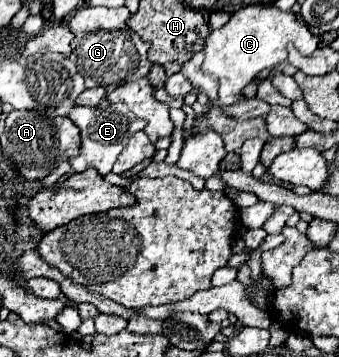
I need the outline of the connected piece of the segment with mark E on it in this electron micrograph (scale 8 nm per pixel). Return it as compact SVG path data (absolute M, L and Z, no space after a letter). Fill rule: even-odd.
M104 99L102 105L92 107L92 109L90 107L76 107L68 117L80 127L80 133L82 133L80 155L70 159L72 169L74 171L84 171L88 167L94 167L94 169L100 171L100 175L108 175L112 171L112 165L116 163L116 157L126 147L128 137L132 133L144 129L144 125L146 125L140 119L136 119L124 103L110 103L108 99Z

